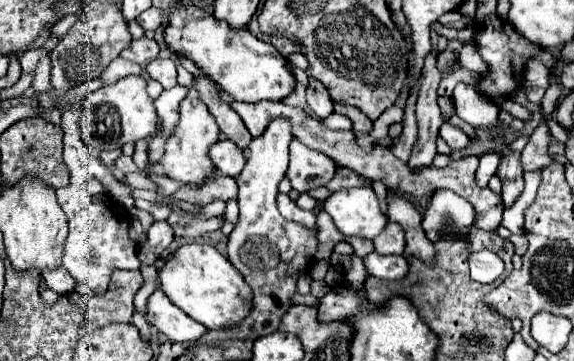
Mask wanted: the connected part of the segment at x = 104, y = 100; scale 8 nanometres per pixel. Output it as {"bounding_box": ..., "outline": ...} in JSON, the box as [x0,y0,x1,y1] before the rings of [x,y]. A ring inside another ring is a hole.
{"bounding_box":[81,75,157,151],"outline":[[[129,75],[113,85],[97,89],[87,97],[85,111],[81,117],[81,137],[89,149],[107,151],[119,149],[129,141],[149,137],[155,131],[155,125],[157,113],[153,107],[153,99],[147,95],[147,81],[143,77]]]}

